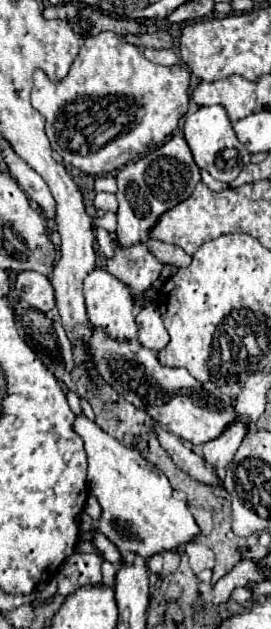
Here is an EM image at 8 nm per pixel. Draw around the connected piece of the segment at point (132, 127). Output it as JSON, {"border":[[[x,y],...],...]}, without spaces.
{"border":[[[107,31],[85,39],[69,75],[63,81],[51,83],[43,71],[35,71],[31,103],[45,117],[45,133],[51,141],[51,147],[67,165],[73,165],[83,173],[105,175],[131,159],[143,157],[147,149],[153,151],[177,129],[179,119],[187,113],[189,85],[191,73],[183,63],[175,63],[171,67],[155,65],[143,57],[137,45],[131,45],[117,33]]]}

